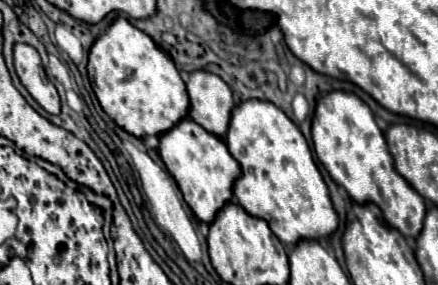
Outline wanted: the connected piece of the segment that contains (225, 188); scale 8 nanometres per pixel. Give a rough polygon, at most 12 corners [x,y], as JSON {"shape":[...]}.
{"shape":[[193,119],[159,155],[199,221],[233,199],[241,167]]}

